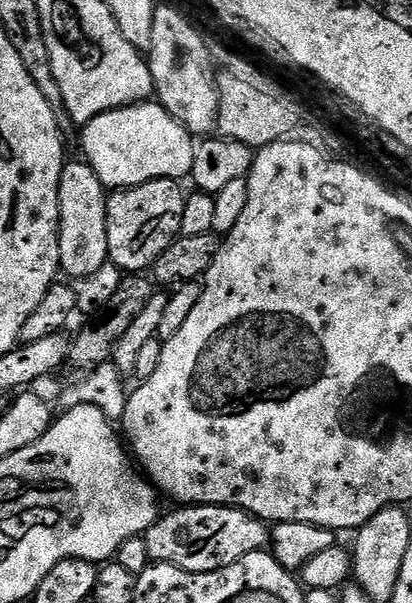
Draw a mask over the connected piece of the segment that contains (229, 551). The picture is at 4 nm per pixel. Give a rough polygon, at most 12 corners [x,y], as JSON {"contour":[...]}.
{"contour":[[186,506],[145,531],[150,563],[215,572],[265,550],[236,506]]}

